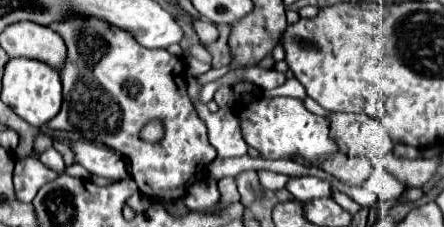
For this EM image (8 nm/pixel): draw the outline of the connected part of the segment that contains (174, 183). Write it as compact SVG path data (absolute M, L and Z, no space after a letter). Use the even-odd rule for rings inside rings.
M75 16L67 22L51 24L51 28L63 38L67 46L67 58L65 58L65 66L59 72L63 84L63 106L59 114L47 122L47 128L77 132L87 142L101 142L107 148L119 150L129 160L131 178L135 180L143 196L159 198L159 200L183 198L185 188L193 184L197 174L200 174L198 168L206 168L217 157L216 150L208 140L207 127L193 110L193 104L185 90L183 60L171 56L167 50L147 50L143 46L137 46L135 38L129 32L113 28L97 18ZM153 118L161 118L165 122L167 134L161 142L147 144L139 140L137 134Z

